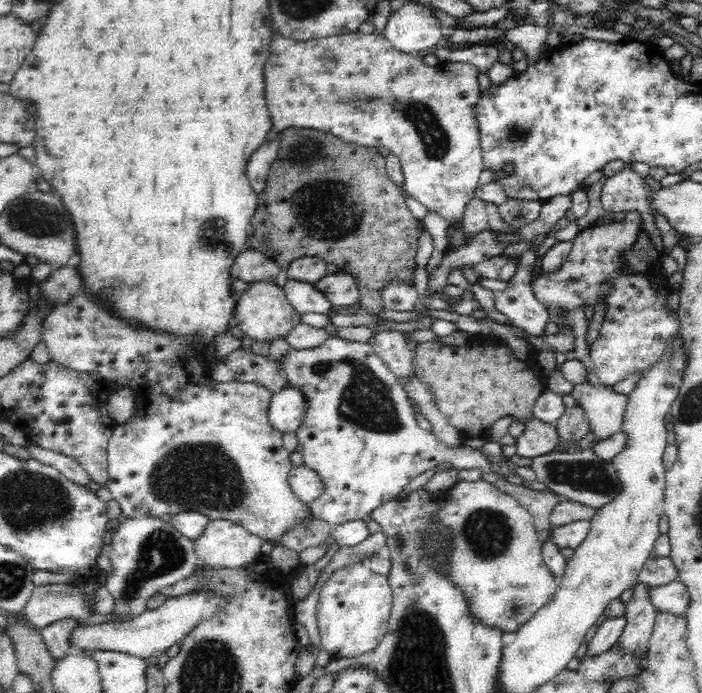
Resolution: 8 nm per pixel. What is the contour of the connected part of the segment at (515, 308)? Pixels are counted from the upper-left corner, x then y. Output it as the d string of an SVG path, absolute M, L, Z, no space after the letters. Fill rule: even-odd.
M532 251L522 253L518 270L509 280L508 289L495 295L494 308L506 314L510 324L536 341L538 337L544 336L544 326L550 314L532 292L530 278L532 278L531 270L534 268L534 258Z

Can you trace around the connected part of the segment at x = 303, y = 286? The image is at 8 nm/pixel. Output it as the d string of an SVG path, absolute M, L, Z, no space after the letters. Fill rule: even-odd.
M287 280L283 292L288 302L296 309L298 314L304 316L308 312L328 315L331 304L322 292L316 291L313 284Z

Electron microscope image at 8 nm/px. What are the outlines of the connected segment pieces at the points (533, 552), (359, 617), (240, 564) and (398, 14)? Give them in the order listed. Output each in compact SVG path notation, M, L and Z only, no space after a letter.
M482 479L477 481L458 481L454 486L447 488L445 491L436 491L434 494L435 499L439 500L439 507L435 510L435 524L439 524L441 528L447 529L445 532L447 547L443 550L442 562L439 564L439 572L443 572L443 576L447 576L447 580L455 585L463 596L466 596L467 608L470 608L471 618L476 623L486 626L490 629L499 629L502 633L516 633L528 620L552 600L554 592L559 585L559 579L554 577L552 571L548 570L548 565L544 562L541 556L540 539L536 535L536 529L532 522L530 513L522 507L522 505L508 493L500 492L493 484L484 482Z
M362 561L336 569L324 582L316 606L317 625L320 643L330 654L330 658L352 659L371 652L384 639L389 630L389 621L393 605L393 592L387 576L374 572L368 563Z
M209 520L193 546L198 560L210 568L244 568L262 555L263 543L233 520Z
M412 2L404 3L400 9L391 12L382 33L396 50L408 55L417 54L422 52L422 50L433 48L442 38L440 15L435 15L434 10L427 6Z

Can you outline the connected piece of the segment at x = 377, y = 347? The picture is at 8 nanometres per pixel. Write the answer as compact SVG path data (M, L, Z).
M395 330L376 332L370 338L370 345L392 371L398 384L406 386L412 374L413 350L403 333Z

